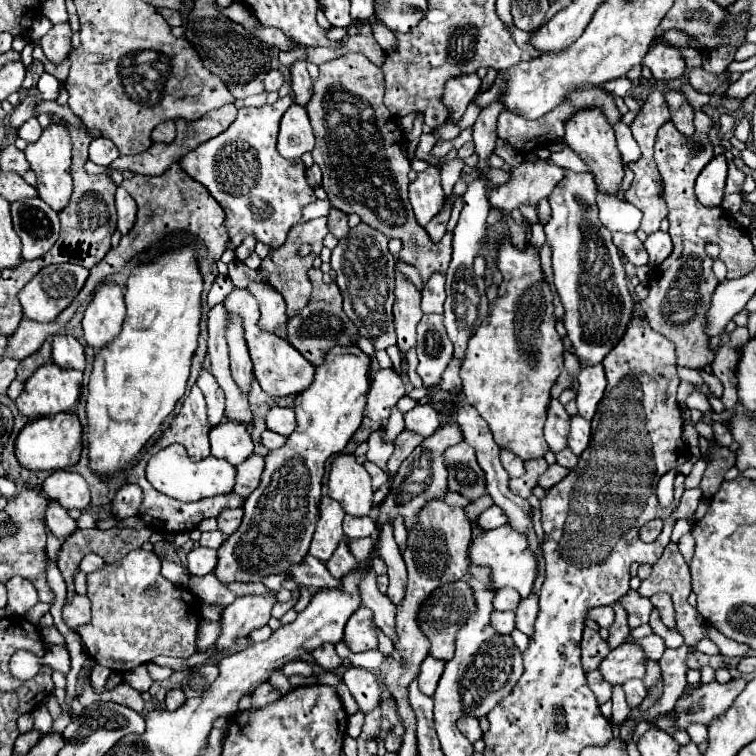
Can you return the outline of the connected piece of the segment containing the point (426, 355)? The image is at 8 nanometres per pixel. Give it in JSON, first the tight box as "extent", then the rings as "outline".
{"extent":[417,313,453,387],"outline":[[[427,313],[421,317],[417,325],[417,357],[417,373],[423,379],[423,385],[429,387],[439,383],[453,357],[453,345],[445,333],[441,315]]]}

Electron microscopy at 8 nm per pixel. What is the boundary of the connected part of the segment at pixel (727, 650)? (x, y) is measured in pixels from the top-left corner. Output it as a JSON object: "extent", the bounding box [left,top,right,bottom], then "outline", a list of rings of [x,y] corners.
{"extent":[707,625,750,657],"outline":[[[707,625],[707,629],[709,629],[709,635],[707,636],[708,639],[713,641],[718,646],[720,653],[725,656],[743,657],[750,649],[746,644],[737,643],[736,641],[725,637],[714,627]]]}

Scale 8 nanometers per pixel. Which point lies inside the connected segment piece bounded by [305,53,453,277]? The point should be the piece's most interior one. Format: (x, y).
(359, 148)

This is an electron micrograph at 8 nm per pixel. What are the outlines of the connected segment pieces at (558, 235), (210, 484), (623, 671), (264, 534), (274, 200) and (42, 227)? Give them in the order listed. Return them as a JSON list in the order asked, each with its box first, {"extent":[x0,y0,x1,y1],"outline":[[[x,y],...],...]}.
[{"extent":[543,169,633,367],"outline":[[[565,169],[565,177],[549,197],[551,219],[543,227],[551,247],[555,287],[565,307],[563,323],[581,367],[591,367],[605,359],[613,345],[621,341],[633,313],[623,259],[611,241],[611,233],[599,223],[595,197],[597,187],[591,173]]]},{"extent":[147,445,235,501],"outline":[[[169,445],[167,449],[155,453],[147,463],[147,481],[161,493],[179,499],[179,501],[197,501],[203,497],[213,497],[219,493],[233,491],[235,485],[235,467],[229,461],[217,457],[207,457],[205,461],[189,461],[183,445]]]},{"extent":[599,643,647,685],"outline":[[[623,643],[617,649],[613,649],[599,665],[601,675],[611,685],[623,685],[629,679],[643,679],[645,677],[645,663],[647,655],[641,645],[635,643]]]},{"extent":[213,347,371,591],"outline":[[[333,347],[325,363],[315,369],[313,383],[295,399],[297,429],[287,437],[283,447],[269,451],[265,457],[261,483],[245,499],[245,515],[239,529],[219,547],[219,561],[213,575],[221,583],[257,583],[267,575],[287,571],[297,583],[309,587],[309,591],[339,587],[339,579],[327,571],[325,563],[307,555],[307,551],[319,519],[325,463],[345,449],[363,421],[365,393],[369,391],[369,363],[371,359],[359,347]]]},{"extent":[179,95,317,247],"outline":[[[287,95],[259,109],[241,107],[227,131],[189,151],[179,161],[181,169],[201,183],[225,209],[227,229],[235,247],[249,233],[281,233],[285,243],[289,229],[301,221],[303,207],[317,199],[305,179],[305,165],[281,157],[275,149],[279,121],[291,103],[293,99]]]},{"extent":[11,197,59,259],"outline":[[[25,197],[11,203],[13,227],[23,243],[23,259],[37,259],[47,253],[59,237],[59,217],[41,201],[41,197]]]}]

